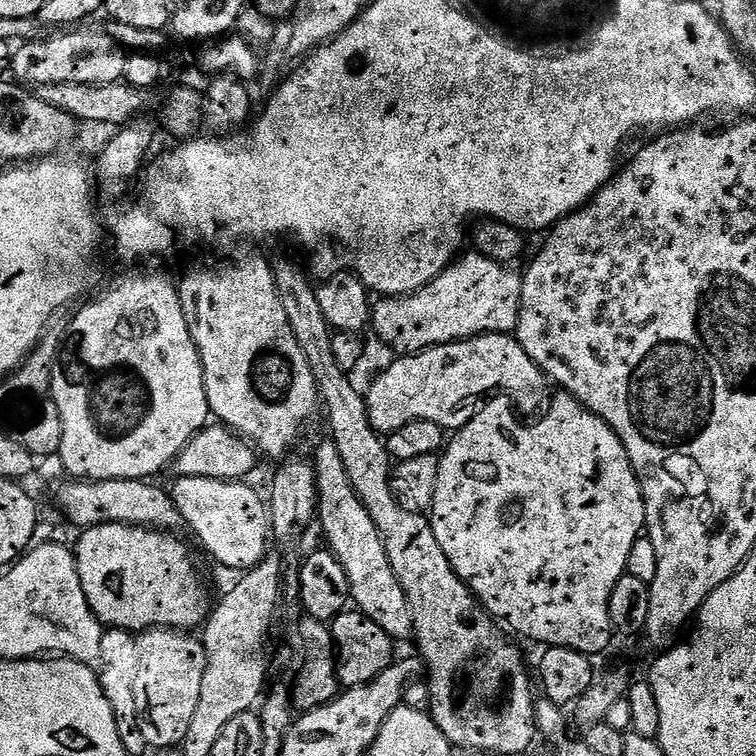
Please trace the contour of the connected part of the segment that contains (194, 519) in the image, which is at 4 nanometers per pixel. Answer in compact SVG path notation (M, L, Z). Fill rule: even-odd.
M218 478L173 479L170 495L181 521L200 539L200 544L224 568L256 567L269 551L270 521L265 497L238 480ZM268 548L268 549L267 549Z

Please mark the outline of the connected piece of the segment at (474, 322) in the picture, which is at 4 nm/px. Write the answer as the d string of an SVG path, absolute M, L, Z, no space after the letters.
M475 250L469 252L469 256L453 260L442 275L422 290L410 296L375 301L370 328L386 347L393 348L396 354L411 354L487 332L515 333L520 320L521 273L512 272L516 270Z

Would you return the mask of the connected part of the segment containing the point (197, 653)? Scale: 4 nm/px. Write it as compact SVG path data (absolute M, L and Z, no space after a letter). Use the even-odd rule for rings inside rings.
M154 628L139 633L136 649L138 650L138 686L134 686L134 698L138 702L138 723L142 726L142 735L146 737L149 749L180 748L186 738L186 730L190 730L190 722L194 719L194 709L198 706L198 697L202 694L202 678L206 674L206 654L203 639L194 637L184 630L174 628Z

